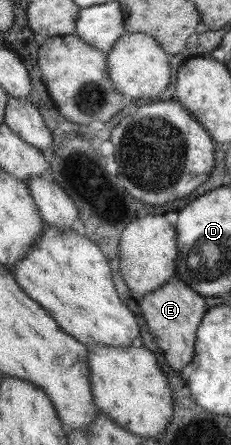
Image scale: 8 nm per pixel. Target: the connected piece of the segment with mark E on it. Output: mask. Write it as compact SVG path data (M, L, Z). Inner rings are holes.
M172 277L162 286L140 296L140 298L138 305L140 305L142 317L144 317L144 321L149 328L148 332L158 343L157 346L162 349L166 363L174 371L180 371L186 363L190 363L190 359L194 355L195 333L202 315L206 313L208 308L204 303L204 297L190 289L186 282Z

